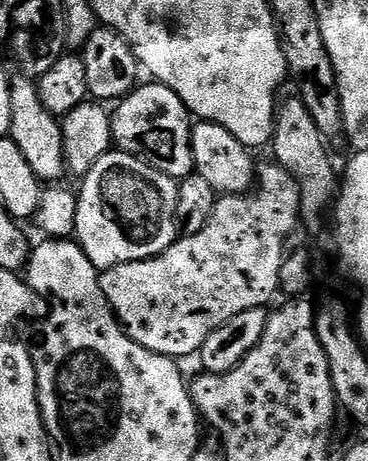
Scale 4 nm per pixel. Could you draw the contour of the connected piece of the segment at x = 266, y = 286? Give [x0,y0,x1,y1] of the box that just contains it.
[100,160,301,360]

